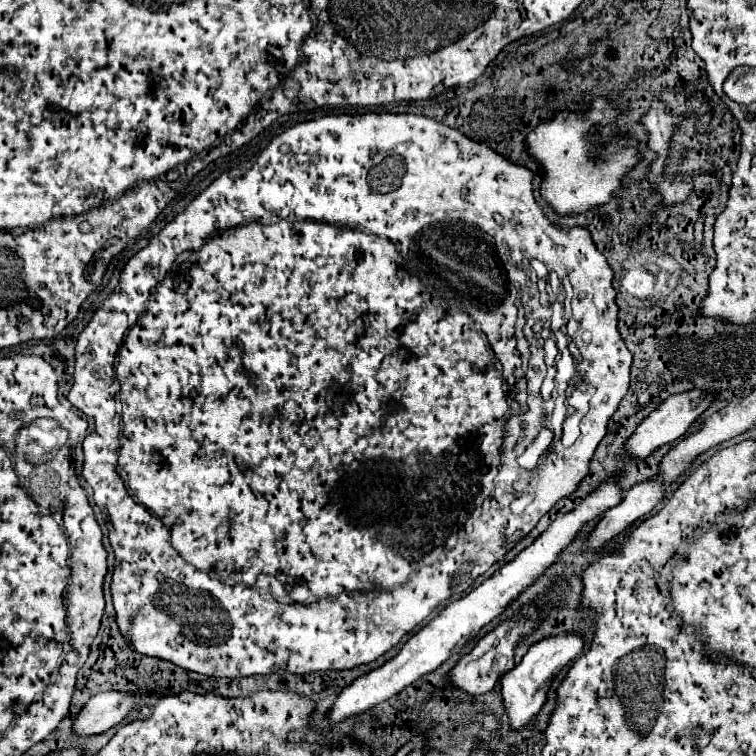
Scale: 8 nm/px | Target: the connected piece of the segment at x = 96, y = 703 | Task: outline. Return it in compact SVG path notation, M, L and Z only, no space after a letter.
M104 690L90 698L74 720L74 730L80 736L94 736L120 724L134 708L136 692Z

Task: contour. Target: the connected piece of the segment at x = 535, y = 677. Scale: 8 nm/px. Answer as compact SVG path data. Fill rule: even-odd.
M560 632L556 636L548 636L540 642L534 642L528 648L528 652L524 654L522 662L514 670L510 670L502 676L502 680L500 680L502 698L504 698L504 706L510 714L510 724L514 728L520 728L520 726L528 724L532 720L532 716L538 714L538 710L546 702L552 680L572 660L576 660L582 654L582 650L584 650L584 636L582 634L578 634L578 632Z

